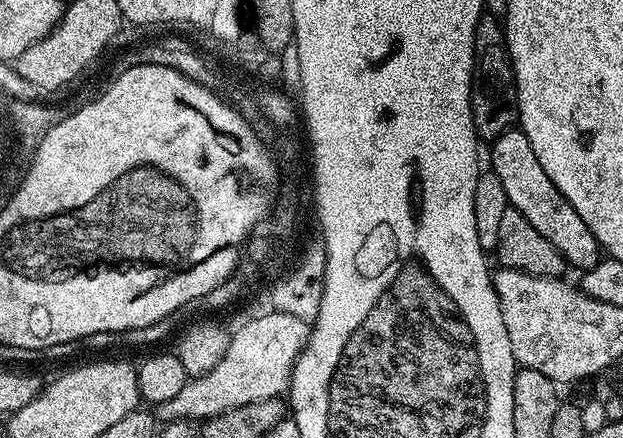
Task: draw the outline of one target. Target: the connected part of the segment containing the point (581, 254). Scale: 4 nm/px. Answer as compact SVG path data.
M513 128L507 130L491 143L492 164L490 170L497 174L498 180L502 180L502 189L506 191L508 205L513 210L522 212L530 225L537 230L541 236L546 236L554 248L564 258L569 267L577 266L580 272L594 268L602 261L602 247L597 242L594 232L586 228L586 220L574 212L574 208L554 188L554 180L546 176L542 164L538 164L538 156L534 156L534 148L530 148L530 140L526 140L523 130Z

